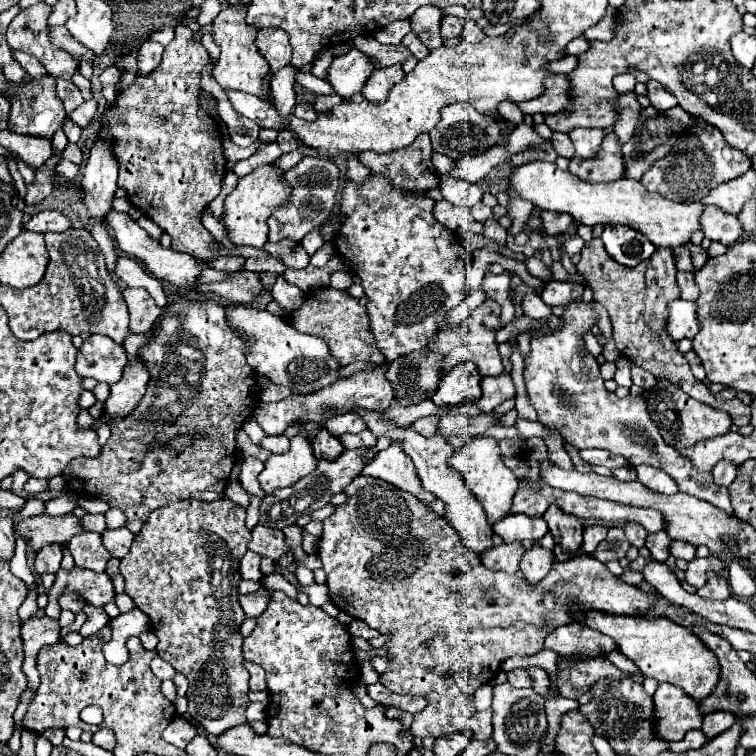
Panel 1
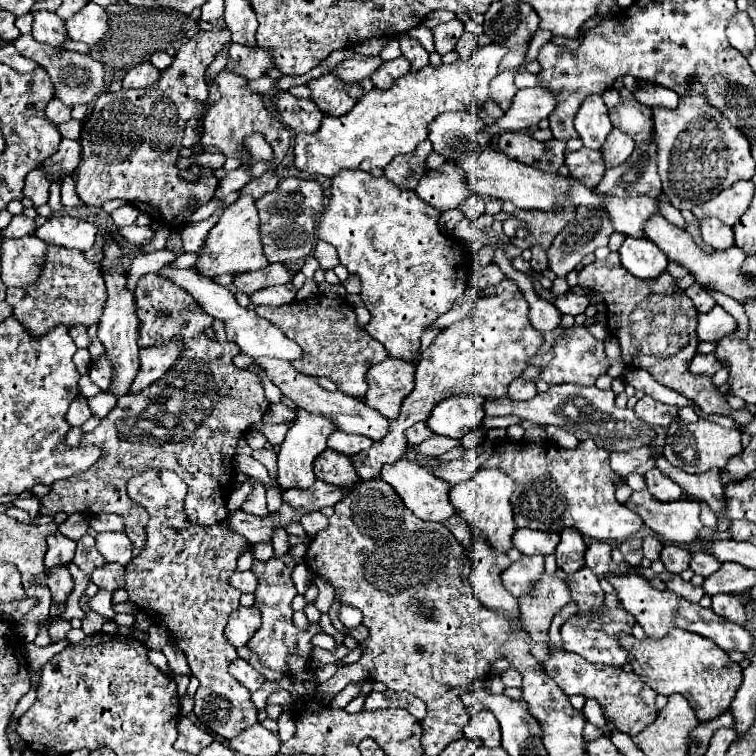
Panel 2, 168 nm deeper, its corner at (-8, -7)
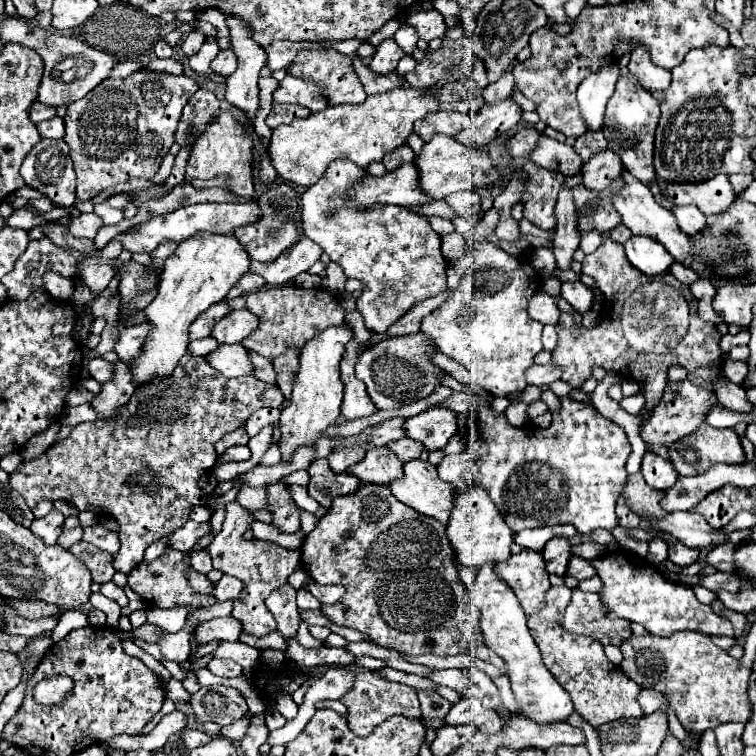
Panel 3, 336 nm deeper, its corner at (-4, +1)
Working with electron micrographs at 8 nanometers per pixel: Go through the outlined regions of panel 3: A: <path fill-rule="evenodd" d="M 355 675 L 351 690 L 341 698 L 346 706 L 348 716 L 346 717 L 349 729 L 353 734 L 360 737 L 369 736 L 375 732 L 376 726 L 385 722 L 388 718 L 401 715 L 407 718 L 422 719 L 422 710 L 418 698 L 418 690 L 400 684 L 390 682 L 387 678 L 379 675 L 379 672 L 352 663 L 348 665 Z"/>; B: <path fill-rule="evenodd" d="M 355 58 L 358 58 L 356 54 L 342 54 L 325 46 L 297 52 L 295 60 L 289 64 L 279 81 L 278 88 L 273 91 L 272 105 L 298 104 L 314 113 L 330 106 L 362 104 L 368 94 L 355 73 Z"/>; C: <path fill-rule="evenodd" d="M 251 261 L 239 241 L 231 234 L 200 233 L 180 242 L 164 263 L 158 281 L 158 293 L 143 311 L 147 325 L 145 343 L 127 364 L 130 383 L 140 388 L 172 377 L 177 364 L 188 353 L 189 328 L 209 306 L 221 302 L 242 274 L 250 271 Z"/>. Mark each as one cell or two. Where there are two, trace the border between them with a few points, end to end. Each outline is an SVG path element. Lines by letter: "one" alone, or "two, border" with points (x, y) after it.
A: one
B: two, border (284, 74), (289, 73), (314, 84), (320, 90), (328, 106)
C: one

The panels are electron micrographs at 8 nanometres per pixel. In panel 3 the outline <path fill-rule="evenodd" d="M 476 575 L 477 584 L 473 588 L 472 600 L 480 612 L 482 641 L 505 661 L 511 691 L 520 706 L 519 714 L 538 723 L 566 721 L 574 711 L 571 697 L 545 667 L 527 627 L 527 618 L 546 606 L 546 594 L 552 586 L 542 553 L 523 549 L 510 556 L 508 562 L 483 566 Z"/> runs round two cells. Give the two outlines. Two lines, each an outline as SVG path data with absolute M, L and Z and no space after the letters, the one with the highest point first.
M523 549L510 556L508 562L495 564L493 571L513 589L527 617L546 606L546 594L552 585L545 561L542 561L542 553Z
M485 565L477 575L473 588L473 602L480 612L479 628L482 641L505 661L511 691L520 706L520 715L538 723L562 722L574 711L573 702L565 688L555 681L545 667L540 651L527 627L527 616L508 584L493 571L494 565Z

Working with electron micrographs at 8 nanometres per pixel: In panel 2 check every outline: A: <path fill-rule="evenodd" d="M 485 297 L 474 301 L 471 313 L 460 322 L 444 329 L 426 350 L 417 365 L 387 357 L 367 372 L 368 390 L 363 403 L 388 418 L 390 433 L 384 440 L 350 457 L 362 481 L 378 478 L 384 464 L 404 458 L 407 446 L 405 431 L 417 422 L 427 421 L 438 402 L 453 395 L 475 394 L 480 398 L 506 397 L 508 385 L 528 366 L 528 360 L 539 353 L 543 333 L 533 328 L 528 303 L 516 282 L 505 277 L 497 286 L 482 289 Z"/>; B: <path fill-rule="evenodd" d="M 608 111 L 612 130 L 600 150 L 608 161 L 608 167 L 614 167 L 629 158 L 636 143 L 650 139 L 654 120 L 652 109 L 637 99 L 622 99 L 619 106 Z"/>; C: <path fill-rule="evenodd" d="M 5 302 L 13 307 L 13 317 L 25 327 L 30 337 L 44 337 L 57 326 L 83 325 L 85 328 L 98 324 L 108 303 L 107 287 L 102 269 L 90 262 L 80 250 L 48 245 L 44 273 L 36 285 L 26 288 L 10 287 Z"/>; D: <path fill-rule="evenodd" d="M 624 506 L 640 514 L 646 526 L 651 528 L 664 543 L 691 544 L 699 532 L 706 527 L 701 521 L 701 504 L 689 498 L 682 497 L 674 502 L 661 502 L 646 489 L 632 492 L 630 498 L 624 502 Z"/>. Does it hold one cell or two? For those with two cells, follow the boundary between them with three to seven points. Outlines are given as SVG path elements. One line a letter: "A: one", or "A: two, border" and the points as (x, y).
A: two, border (416, 365), (413, 371), (414, 385), (412, 390), (402, 401), (398, 418), (391, 422)
B: two, border (612, 127), (616, 126), (622, 129), (636, 142)
C: one
D: one

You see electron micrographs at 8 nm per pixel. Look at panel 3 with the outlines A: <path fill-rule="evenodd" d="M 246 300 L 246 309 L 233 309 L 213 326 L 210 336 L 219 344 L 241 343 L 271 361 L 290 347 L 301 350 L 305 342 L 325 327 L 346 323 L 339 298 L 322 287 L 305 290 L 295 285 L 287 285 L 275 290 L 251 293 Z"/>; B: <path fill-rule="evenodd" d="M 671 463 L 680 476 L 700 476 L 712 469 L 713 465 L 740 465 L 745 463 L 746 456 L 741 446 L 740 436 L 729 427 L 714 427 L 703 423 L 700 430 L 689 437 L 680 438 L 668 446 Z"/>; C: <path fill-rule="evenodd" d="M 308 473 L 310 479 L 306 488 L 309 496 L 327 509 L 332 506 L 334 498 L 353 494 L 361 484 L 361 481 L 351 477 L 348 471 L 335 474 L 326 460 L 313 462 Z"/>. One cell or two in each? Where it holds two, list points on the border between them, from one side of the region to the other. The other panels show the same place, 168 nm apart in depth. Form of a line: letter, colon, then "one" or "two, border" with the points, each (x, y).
A: two, border (246, 309), (256, 317), (257, 327), (240, 342)
B: one
C: one

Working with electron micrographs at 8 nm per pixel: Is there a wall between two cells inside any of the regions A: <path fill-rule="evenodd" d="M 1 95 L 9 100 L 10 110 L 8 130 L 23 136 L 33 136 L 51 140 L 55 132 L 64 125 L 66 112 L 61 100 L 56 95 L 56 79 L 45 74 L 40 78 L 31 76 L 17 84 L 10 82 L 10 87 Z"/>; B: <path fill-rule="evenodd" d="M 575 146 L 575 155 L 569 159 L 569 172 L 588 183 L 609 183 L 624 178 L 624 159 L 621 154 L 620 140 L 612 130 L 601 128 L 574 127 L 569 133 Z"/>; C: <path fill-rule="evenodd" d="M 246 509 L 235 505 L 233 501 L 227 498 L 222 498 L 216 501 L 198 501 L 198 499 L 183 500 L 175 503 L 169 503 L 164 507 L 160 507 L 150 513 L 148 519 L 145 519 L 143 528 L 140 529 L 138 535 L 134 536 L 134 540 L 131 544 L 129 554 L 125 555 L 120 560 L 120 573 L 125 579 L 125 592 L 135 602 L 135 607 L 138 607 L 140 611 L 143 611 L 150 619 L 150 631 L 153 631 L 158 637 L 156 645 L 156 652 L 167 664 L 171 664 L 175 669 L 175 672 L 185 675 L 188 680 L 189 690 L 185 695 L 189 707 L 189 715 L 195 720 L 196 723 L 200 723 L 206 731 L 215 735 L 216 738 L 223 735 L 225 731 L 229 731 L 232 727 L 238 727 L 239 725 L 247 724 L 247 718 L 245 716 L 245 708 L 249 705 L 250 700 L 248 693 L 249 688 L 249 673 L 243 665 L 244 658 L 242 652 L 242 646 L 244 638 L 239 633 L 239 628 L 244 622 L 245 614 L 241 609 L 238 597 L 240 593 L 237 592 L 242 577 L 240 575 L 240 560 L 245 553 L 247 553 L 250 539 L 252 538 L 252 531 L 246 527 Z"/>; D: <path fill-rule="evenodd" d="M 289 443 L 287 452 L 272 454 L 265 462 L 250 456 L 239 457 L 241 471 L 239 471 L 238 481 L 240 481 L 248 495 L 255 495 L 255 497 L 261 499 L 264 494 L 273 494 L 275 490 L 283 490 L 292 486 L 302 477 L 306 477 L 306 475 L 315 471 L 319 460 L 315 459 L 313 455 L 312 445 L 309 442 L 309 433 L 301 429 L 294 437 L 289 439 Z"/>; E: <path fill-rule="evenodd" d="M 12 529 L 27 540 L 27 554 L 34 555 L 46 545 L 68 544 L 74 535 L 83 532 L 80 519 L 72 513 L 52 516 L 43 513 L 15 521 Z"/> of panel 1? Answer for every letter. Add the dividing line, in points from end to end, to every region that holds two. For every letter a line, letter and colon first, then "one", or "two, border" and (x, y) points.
A: one
B: two, border (607, 131), (601, 139), (596, 152), (590, 157), (584, 158), (575, 154)
C: one
D: two, border (264, 462), (264, 466), (257, 475), (257, 482), (265, 493)
E: one

